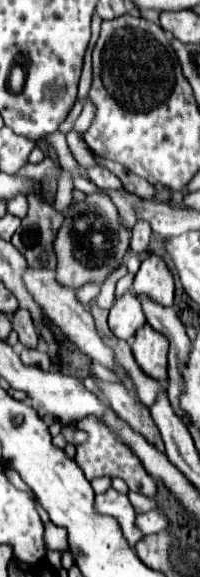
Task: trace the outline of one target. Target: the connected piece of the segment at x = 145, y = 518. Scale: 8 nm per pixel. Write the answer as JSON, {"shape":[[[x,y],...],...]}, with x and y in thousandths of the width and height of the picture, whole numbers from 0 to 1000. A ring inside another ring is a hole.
{"shape":[[[765,882],[745,889],[715,889],[685,896],[685,913],[745,927],[745,924],[785,924],[845,913],[845,896],[805,886],[805,882]]]}

